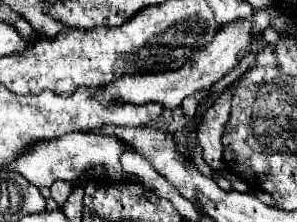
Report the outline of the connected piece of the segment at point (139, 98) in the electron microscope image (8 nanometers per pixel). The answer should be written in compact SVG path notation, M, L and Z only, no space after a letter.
M253 18L235 20L233 24L225 24L225 28L221 28L215 34L213 42L207 44L201 52L197 52L191 60L187 60L179 70L141 74L141 76L125 76L121 80L107 84L103 88L103 92L99 94L99 98L101 100L133 102L133 104L159 102L167 108L177 108L177 106L181 106L185 96L193 96L199 90L209 90L215 82L219 82L227 72L231 72L237 66L241 52L245 52L251 44L251 28L253 28Z

